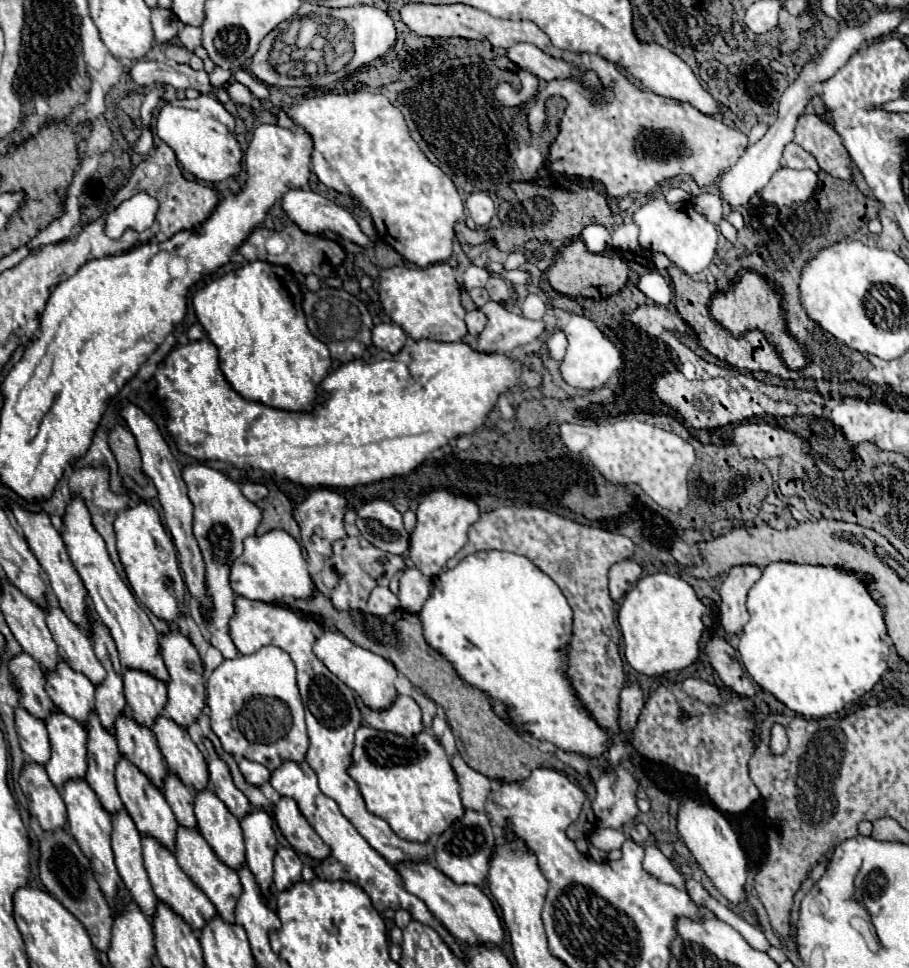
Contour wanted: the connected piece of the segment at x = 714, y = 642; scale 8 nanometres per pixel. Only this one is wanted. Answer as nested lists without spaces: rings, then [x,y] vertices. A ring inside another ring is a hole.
[[[712,636],[704,644],[704,654],[712,668],[718,672],[724,686],[732,688],[740,696],[754,696],[758,692],[758,686],[744,676],[744,670],[736,658],[736,650],[724,638]]]

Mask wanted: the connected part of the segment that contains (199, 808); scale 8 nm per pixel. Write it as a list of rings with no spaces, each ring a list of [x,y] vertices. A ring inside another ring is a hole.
[[[210,788],[194,790],[194,814],[200,834],[212,846],[216,856],[238,870],[244,864],[244,840],[238,818]]]

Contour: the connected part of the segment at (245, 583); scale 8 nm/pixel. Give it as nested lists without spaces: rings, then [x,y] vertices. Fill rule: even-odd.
[[[270,530],[262,536],[248,536],[244,540],[244,554],[232,562],[230,578],[232,590],[236,594],[272,604],[282,604],[280,600],[306,600],[316,592],[314,578],[308,572],[300,544],[284,530]]]

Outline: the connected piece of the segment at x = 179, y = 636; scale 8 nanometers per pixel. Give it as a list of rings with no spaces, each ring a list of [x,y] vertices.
[[[174,626],[166,634],[160,636],[160,648],[162,648],[164,664],[166,664],[168,674],[170,674],[170,680],[166,684],[168,686],[168,702],[166,702],[162,714],[168,716],[168,718],[172,718],[182,728],[186,728],[204,710],[204,700],[206,700],[204,664],[200,660],[198,650],[192,646],[192,642],[178,628],[174,628]]]

